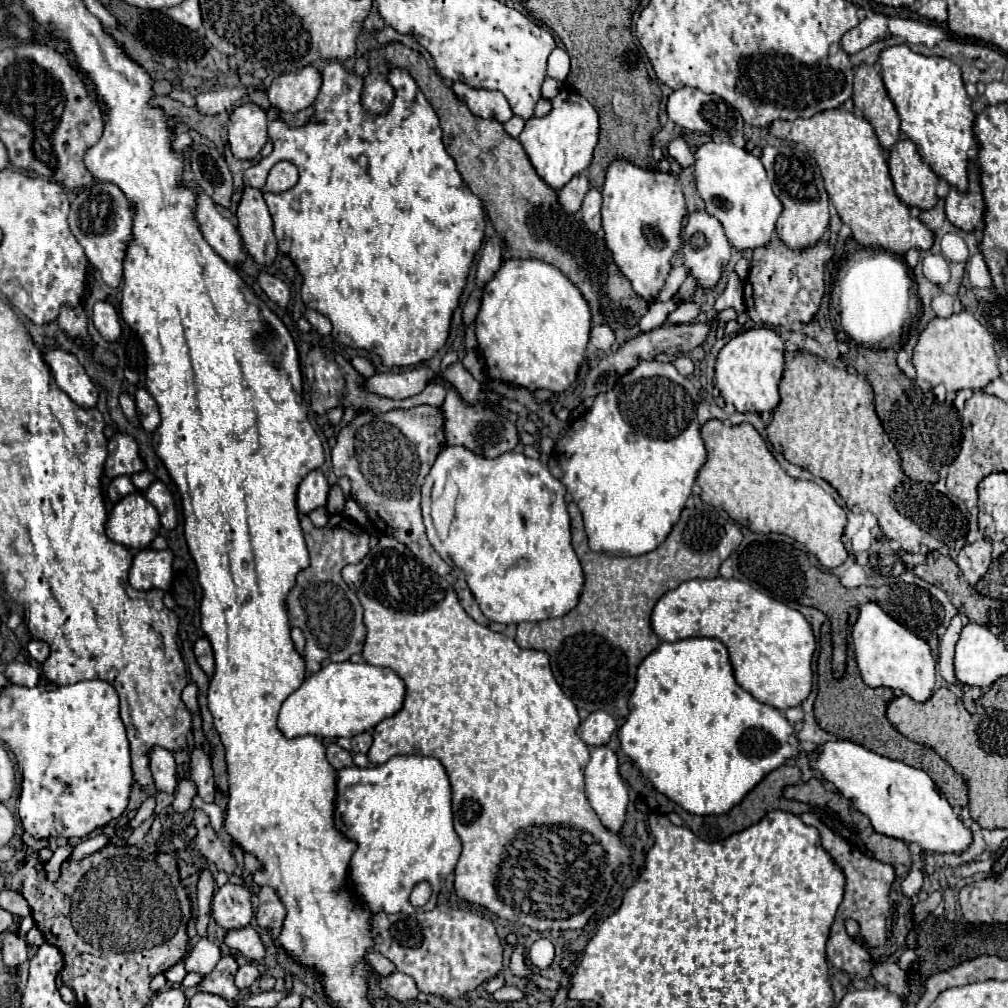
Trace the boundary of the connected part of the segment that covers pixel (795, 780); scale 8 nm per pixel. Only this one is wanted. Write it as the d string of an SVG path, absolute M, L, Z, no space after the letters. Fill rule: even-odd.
M780 766L776 768L774 772L770 772L738 806L734 806L728 814L722 814L722 816L692 816L688 812L682 812L682 820L684 824L702 840L706 842L720 842L724 838L728 838L736 832L742 832L754 824L758 824L768 812L772 810L782 810L782 812L790 812L790 814L804 814L804 812L810 812L810 806L808 804L802 804L802 802L794 802L794 800L786 800L782 796L782 790L788 786L788 784L800 784L800 770L796 766Z

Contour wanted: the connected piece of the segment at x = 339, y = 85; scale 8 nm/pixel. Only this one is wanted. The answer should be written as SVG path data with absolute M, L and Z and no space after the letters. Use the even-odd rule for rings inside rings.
M340 62L328 64L322 72L322 88L320 88L320 94L316 98L320 102L314 104L316 112L314 112L312 118L326 118L326 144L330 144L330 146L334 144L336 148L334 150L324 148L326 154L320 154L320 156L326 156L326 160L320 160L320 156L318 156L316 158L318 162L304 162L306 160L304 142L306 142L306 136L310 136L310 124L306 124L302 128L290 128L290 126L286 126L284 122L278 120L278 110L270 108L268 110L268 136L274 142L274 152L270 156L262 158L258 164L250 166L244 172L244 184L248 184L250 188L262 190L264 184L266 184L266 176L268 176L270 168L278 160L290 160L298 166L298 172L300 172L298 184L294 188L282 192L282 194L264 192L264 200L266 200L266 204L270 208L270 214L272 214L272 220L274 220L274 234L276 234L276 240L278 240L278 250L286 252L296 262L298 272L302 274L302 300L304 300L306 308L324 314L332 322L332 336L340 344L350 346L350 348L362 348L362 350L368 350L368 352L380 356L386 362L386 368L410 368L410 366L418 366L420 362L426 362L426 360L434 358L444 348L444 344L448 340L448 334L450 334L454 310L460 304L460 296L464 292L466 278L470 274L470 266L474 262L476 252L482 246L486 222L484 222L484 210L482 210L480 198L476 194L472 194L470 188L464 184L462 176L456 170L456 164L454 164L452 156L444 148L438 116L436 116L434 108L430 106L430 102L424 98L422 90L416 86L416 82L412 80L412 76L406 70L392 70L388 78L390 78L390 84L396 90L396 98L394 98L396 104L392 104L392 108L386 116L372 116L372 114L364 112L364 108L360 104L362 78L356 76L356 74L346 72ZM334 118L350 118L350 126L338 124L338 122L334 122Z

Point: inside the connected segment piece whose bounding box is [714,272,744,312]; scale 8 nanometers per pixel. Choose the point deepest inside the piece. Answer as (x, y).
(732, 296)

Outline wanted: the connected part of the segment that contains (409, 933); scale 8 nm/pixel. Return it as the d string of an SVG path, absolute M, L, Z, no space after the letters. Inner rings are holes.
M440 904L432 912L380 912L374 914L372 928L376 934L374 950L392 960L400 972L412 976L424 994L462 996L482 984L482 980L496 976L502 968L504 944L494 924L468 910L454 910Z

